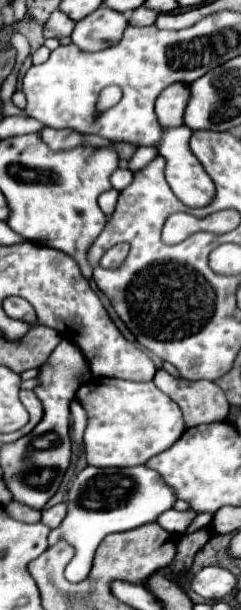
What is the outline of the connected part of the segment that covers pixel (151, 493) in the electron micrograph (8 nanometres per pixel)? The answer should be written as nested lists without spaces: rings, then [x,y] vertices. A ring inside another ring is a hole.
[[[86,466],[72,482],[66,494],[66,518],[58,528],[51,530],[48,536],[48,545],[52,546],[60,540],[68,542],[76,554],[66,566],[66,578],[70,582],[82,582],[88,578],[92,570],[92,560],[98,548],[98,534],[100,542],[114,532],[126,532],[138,528],[146,522],[156,520],[158,514],[172,508],[174,492],[162,482],[160,474],[146,468],[96,468]]]

